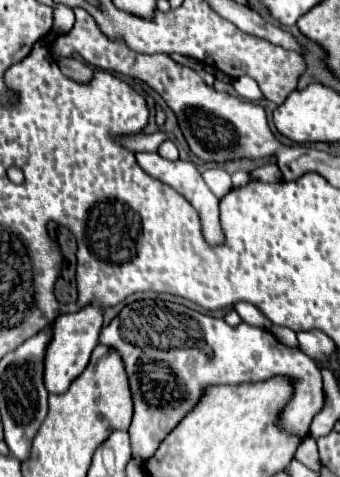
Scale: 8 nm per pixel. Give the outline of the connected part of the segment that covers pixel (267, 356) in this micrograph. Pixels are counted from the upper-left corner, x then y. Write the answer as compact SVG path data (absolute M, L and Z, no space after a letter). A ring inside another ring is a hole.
M143 299L135 301L131 305L125 305L121 313L111 319L111 323L101 331L99 335L105 345L115 347L127 369L131 393L133 393L133 403L135 403L135 413L133 413L133 423L129 427L131 433L131 443L133 443L133 453L139 459L149 459L161 441L167 437L167 433L197 405L199 397L203 395L205 385L239 385L239 383L257 383L265 381L275 375L287 375L293 377L295 383L295 399L287 403L287 407L281 413L281 427L287 431L295 433L297 437L307 437L309 435L309 425L315 413L321 411L323 407L323 385L321 385L321 371L313 363L311 357L307 357L299 349L285 347L279 343L269 331L239 323L237 327L227 325L223 319L203 315L199 311L187 309L179 303L171 301L155 301L155 299Z

